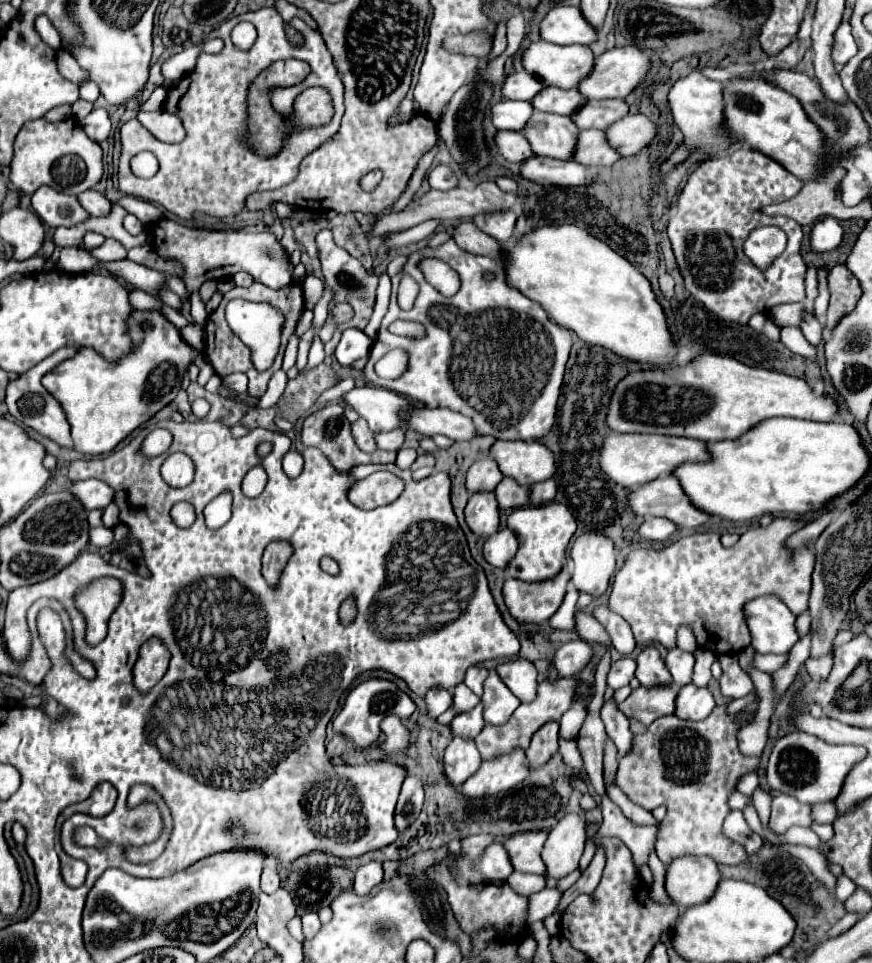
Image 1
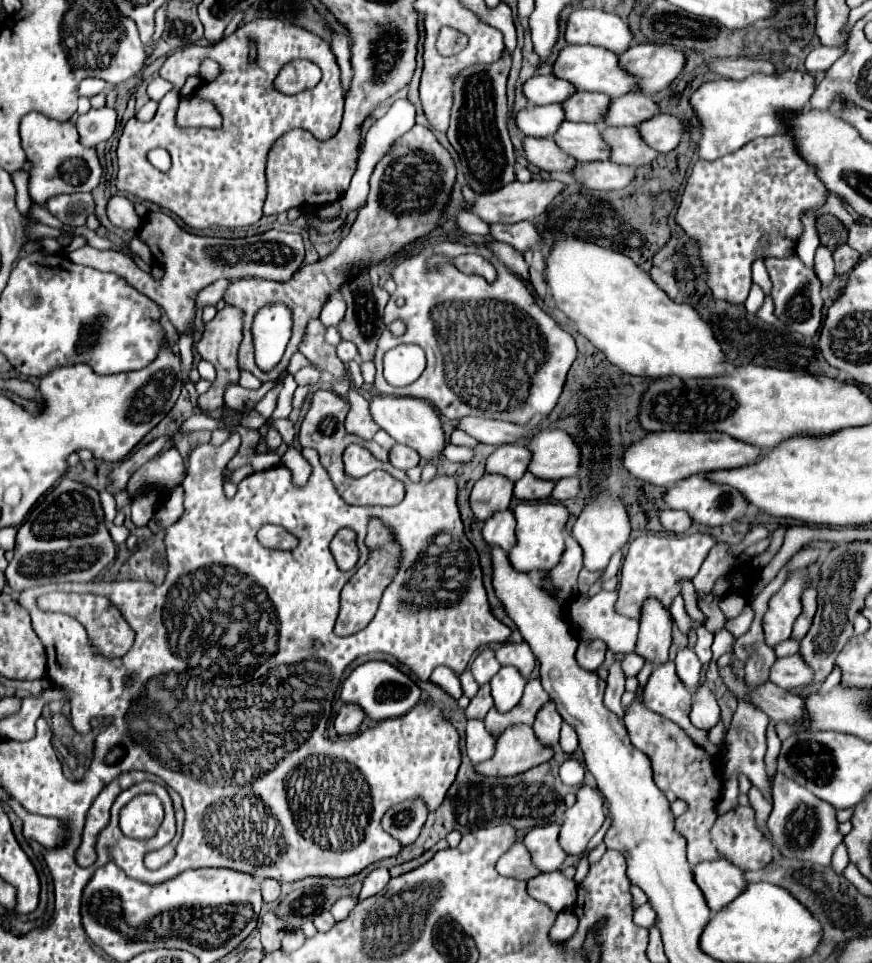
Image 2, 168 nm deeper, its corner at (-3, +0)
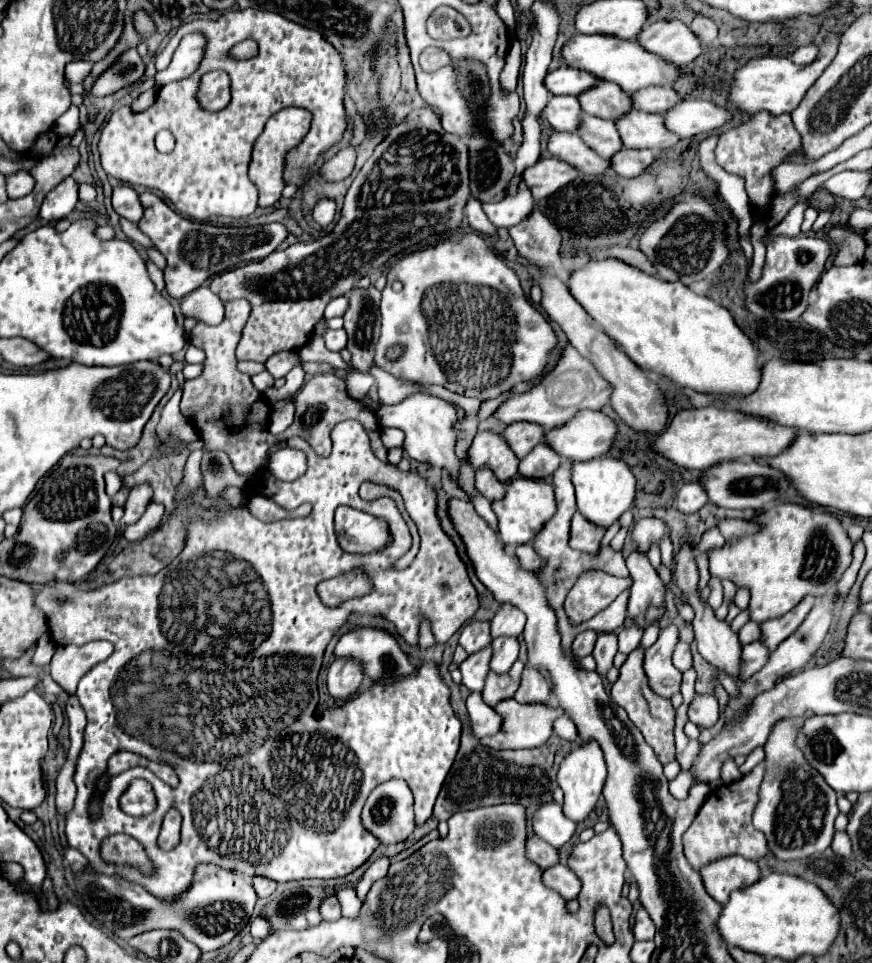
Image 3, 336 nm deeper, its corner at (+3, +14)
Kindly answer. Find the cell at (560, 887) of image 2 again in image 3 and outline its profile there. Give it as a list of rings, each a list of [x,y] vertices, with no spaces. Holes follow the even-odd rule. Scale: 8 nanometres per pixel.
[[[556,864],[548,870],[544,870],[544,884],[548,888],[556,890],[566,900],[578,898],[580,888],[582,888],[580,878],[568,866],[562,866],[562,864]]]

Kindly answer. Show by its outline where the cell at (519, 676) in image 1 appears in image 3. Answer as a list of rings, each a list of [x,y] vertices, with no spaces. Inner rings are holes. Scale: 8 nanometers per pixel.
[[[502,604],[492,618],[492,638],[498,636],[514,636],[518,638],[524,630],[526,616],[512,604]]]

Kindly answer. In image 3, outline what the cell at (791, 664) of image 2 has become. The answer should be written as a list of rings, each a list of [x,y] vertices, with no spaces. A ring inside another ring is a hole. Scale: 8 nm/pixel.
[[[750,642],[744,644],[740,660],[744,660],[744,680],[754,676],[770,658],[770,652],[760,644],[760,642]]]

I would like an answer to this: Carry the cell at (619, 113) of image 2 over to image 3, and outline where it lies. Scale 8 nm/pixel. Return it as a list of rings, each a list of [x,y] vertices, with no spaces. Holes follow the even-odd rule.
[[[650,86],[632,96],[632,104],[636,110],[652,112],[652,114],[664,114],[668,108],[682,102],[682,96],[670,88],[670,86]]]

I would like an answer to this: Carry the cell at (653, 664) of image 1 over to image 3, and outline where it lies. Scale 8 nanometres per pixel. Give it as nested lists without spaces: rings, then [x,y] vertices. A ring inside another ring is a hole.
[[[632,552],[626,558],[626,566],[634,580],[628,598],[628,616],[636,620],[636,626],[646,628],[662,618],[666,590],[646,554]]]

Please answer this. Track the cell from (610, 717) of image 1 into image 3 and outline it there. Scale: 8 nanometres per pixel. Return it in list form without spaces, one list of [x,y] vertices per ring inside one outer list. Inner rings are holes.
[[[606,632],[606,634],[598,634],[596,646],[594,646],[594,660],[598,664],[596,672],[598,674],[606,674],[612,668],[612,660],[614,654],[618,652],[618,644],[616,644],[616,634],[614,632]]]

